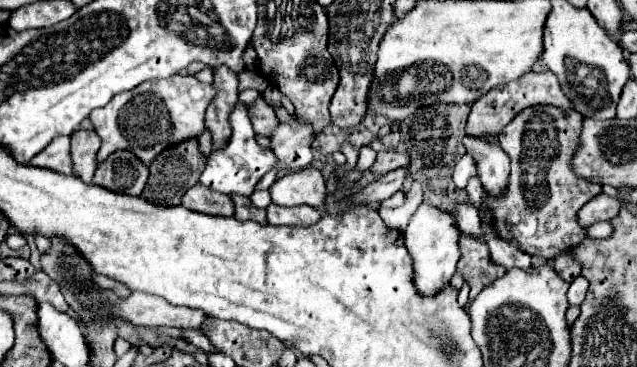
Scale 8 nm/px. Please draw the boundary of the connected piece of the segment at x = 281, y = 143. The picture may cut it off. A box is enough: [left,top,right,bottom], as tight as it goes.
[256,117,314,189]

